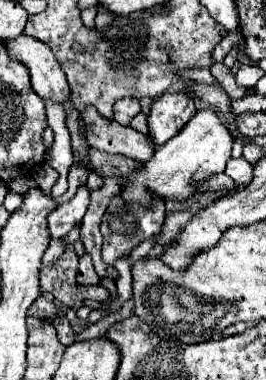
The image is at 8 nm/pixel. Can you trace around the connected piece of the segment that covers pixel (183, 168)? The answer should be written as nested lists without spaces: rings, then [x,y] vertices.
[[[214,109],[196,111],[196,115],[168,143],[158,147],[154,157],[136,175],[126,179],[128,187],[124,189],[124,197],[130,201],[148,203],[148,191],[156,191],[156,195],[166,199],[186,199],[194,193],[194,185],[198,181],[224,171],[232,153],[232,145],[234,139]]]

